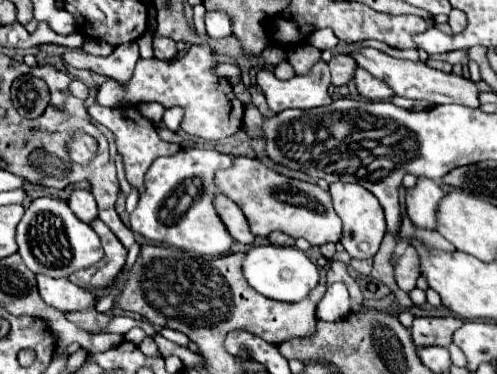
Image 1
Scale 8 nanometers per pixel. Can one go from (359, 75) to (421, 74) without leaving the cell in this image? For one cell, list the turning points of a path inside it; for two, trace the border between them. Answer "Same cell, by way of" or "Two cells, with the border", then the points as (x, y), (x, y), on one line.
Two cells, with the border (358, 66), (366, 69), (373, 77), (389, 85), (396, 93), (396, 96)

